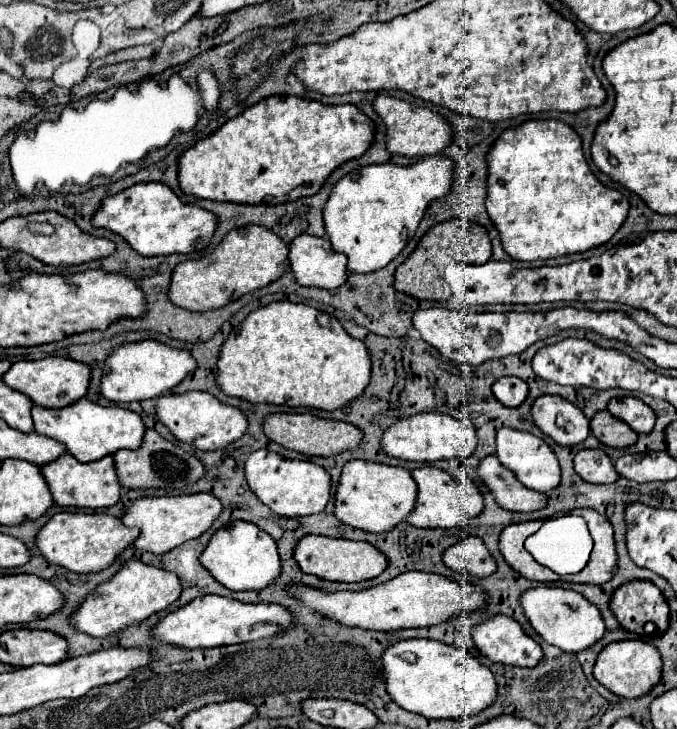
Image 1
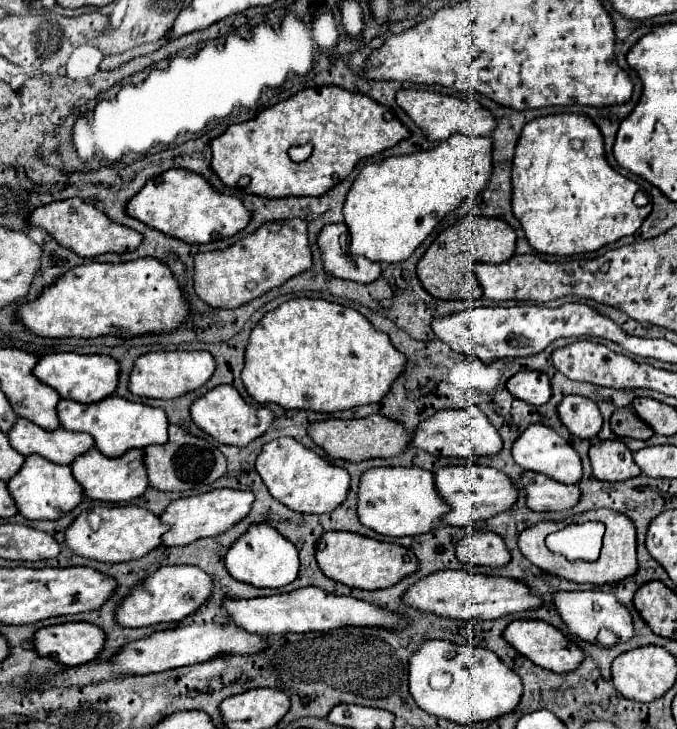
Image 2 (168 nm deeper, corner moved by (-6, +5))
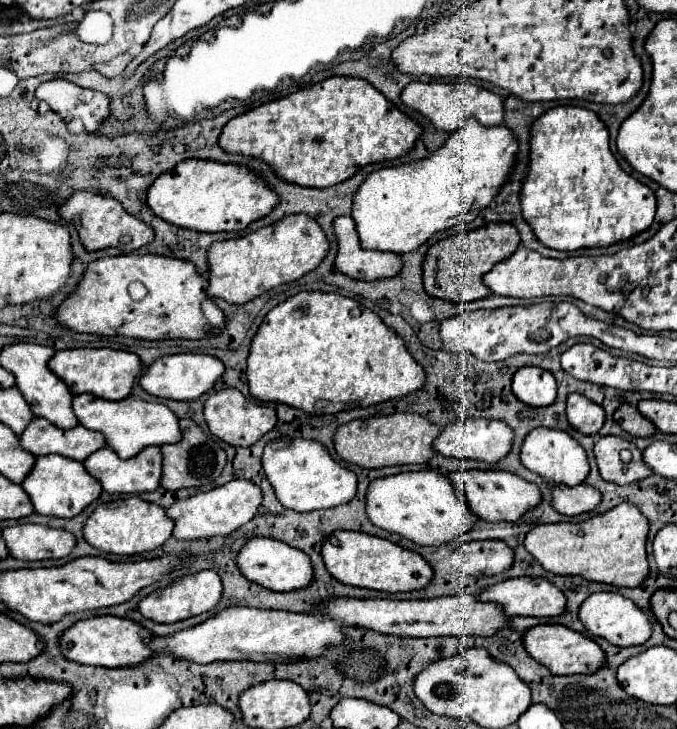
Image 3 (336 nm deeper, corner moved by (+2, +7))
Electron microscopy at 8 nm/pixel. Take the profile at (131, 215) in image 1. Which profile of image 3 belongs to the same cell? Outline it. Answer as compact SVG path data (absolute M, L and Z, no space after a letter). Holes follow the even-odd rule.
M186 159L154 181L148 191L148 205L164 221L192 231L242 231L278 205L278 193L270 189L260 173L250 171L246 165Z

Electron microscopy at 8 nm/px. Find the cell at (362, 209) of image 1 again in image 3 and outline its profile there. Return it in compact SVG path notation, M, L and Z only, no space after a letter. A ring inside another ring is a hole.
M470 119L462 129L454 131L448 137L448 141L430 157L402 167L388 167L374 171L372 175L368 175L368 179L360 185L360 189L354 195L352 217L356 221L360 245L364 249L392 251L404 255L418 249L434 233L456 227L462 219L464 223L476 219L476 215L480 215L490 205L490 201L494 201L498 189L506 185L506 181L510 181L512 167L516 165L516 155L518 155L518 141L514 133L510 133L510 129L506 129L504 125L484 127L478 121Z

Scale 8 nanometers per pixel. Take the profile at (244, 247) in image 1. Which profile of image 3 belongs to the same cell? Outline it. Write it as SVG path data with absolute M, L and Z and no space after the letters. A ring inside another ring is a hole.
M288 215L286 219L248 233L240 239L216 241L208 249L210 279L206 293L222 297L228 303L246 303L278 285L296 281L316 269L330 249L318 221L306 215Z

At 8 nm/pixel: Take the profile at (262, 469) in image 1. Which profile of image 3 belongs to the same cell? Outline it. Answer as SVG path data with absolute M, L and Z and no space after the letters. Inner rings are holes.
M294 439L288 447L282 449L280 441L266 445L262 457L264 471L270 483L276 489L276 497L282 501L284 507L294 511L314 511L314 509L328 509L348 503L356 495L356 473L342 467L334 461L328 449L318 441L308 439Z

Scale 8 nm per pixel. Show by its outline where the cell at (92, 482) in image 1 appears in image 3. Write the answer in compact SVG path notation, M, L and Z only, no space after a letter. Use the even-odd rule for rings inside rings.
M104 447L86 459L84 467L96 477L106 493L146 493L160 487L162 479L162 451L160 447L146 447L132 459L120 459L112 449Z

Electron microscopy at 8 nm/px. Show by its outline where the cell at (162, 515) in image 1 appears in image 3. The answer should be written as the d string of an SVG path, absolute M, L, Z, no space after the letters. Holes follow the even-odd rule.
M234 479L222 487L192 495L188 499L176 501L172 507L166 509L168 517L174 521L174 537L176 539L202 539L214 535L228 535L248 523L262 503L262 491L258 485L246 479Z

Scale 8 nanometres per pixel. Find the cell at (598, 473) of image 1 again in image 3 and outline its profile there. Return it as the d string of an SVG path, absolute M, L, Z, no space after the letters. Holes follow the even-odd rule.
M612 435L600 437L594 447L594 455L596 455L596 463L604 481L628 485L628 483L634 483L652 475L652 471L642 461L642 451L634 443L622 437L612 437ZM624 449L632 453L632 459L628 463L622 461L620 457Z

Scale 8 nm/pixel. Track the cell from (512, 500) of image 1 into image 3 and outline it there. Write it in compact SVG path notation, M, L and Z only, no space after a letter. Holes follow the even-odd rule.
M556 485L552 491L554 497L554 509L562 515L582 515L600 503L602 495L598 489L592 489L590 485L578 485L578 487L566 487L566 485Z

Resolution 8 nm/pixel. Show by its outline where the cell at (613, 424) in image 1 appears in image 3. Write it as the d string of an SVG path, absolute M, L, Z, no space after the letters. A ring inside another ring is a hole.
M622 403L616 413L614 413L614 419L616 423L628 431L630 435L636 435L636 437L652 437L656 433L656 427L650 419L646 419L636 405L628 405L628 403Z

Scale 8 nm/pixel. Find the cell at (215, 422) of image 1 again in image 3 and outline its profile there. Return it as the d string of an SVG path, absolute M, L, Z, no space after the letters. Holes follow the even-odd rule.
M222 389L222 391L212 393L204 405L204 417L206 417L210 431L218 439L222 439L234 447L254 445L262 435L266 435L270 429L274 429L274 425L278 421L274 407L254 403L254 401L246 399L238 389Z

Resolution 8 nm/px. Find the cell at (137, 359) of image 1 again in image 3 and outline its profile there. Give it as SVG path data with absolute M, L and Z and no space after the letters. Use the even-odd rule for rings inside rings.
M204 353L164 355L146 369L144 377L140 377L140 387L156 397L194 401L200 399L204 393L208 393L222 375L224 375L224 363L212 355L204 355Z

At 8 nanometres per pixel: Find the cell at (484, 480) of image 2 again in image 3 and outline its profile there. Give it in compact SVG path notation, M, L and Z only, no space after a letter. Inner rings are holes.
M462 471L450 475L450 479L466 495L472 513L478 515L482 521L516 523L526 511L542 503L542 493L536 483L530 483L508 471Z

